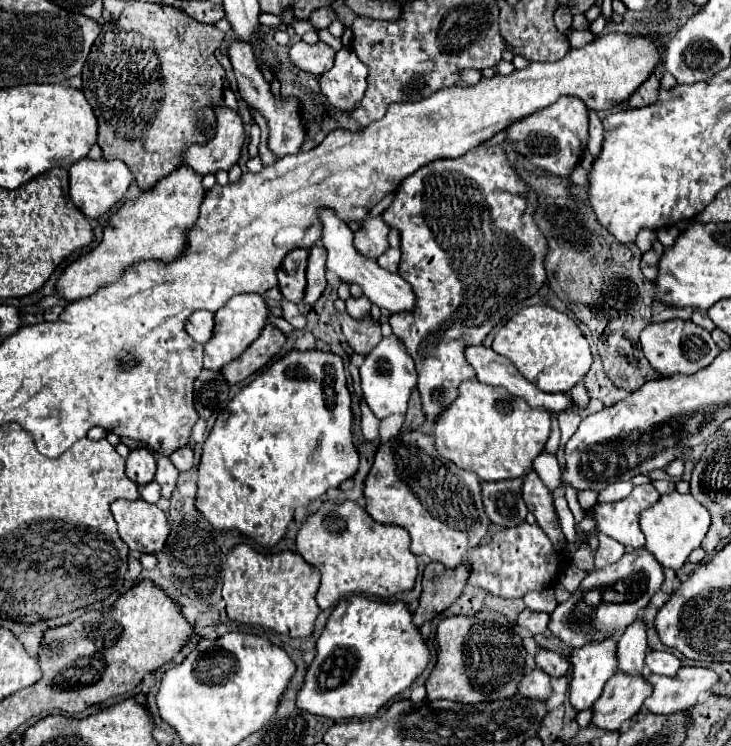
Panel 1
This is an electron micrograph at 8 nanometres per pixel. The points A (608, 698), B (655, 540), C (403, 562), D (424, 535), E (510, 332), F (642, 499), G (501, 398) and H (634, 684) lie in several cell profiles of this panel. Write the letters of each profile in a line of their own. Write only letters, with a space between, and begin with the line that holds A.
A H
B
C
D
E
F
G

